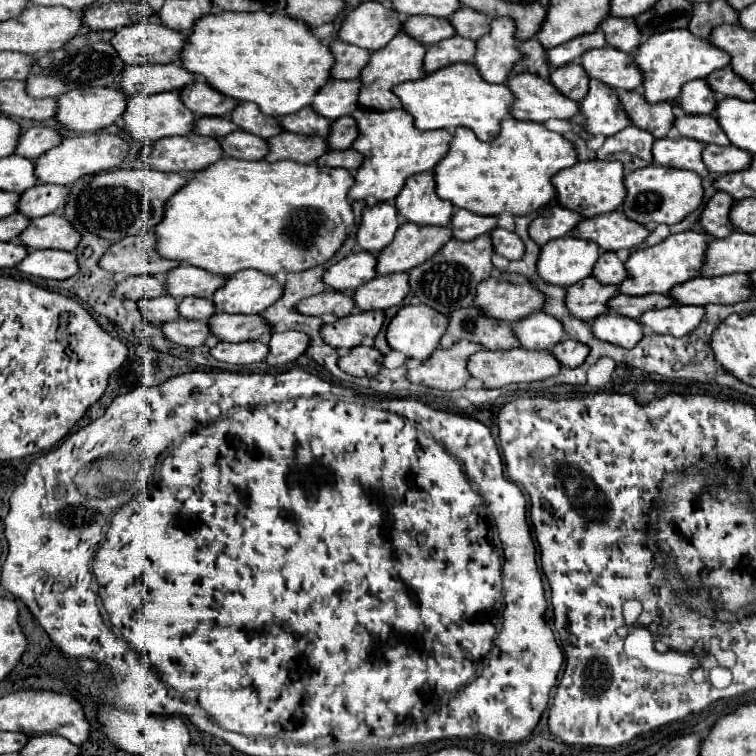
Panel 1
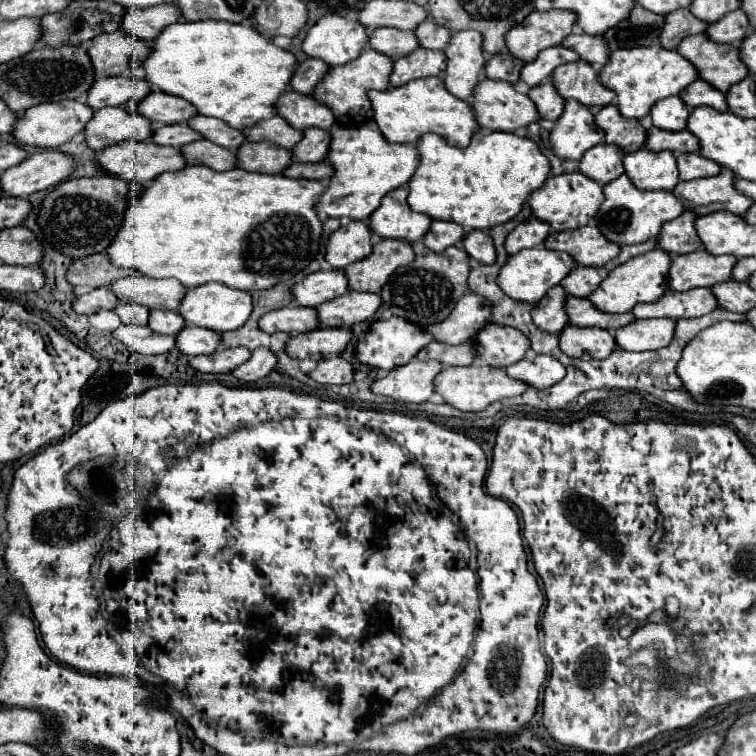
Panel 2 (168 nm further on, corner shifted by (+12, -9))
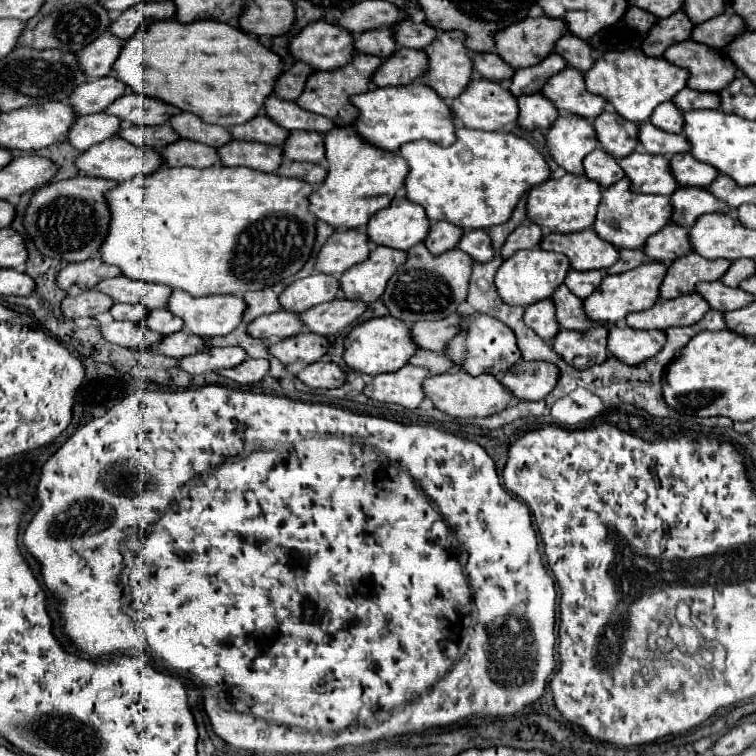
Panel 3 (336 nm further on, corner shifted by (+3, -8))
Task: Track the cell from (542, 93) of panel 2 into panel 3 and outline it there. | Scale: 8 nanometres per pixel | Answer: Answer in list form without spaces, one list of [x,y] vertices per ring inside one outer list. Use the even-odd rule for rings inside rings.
[[[529,94],[529,96],[521,96],[519,98],[519,124],[527,130],[547,130],[553,126],[553,122],[559,118],[559,110],[557,106],[553,106],[553,102],[549,98],[545,98],[545,94]]]

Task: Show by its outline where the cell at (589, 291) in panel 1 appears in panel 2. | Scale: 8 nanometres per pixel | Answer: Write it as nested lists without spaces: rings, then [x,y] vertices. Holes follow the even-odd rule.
[[[552,287],[532,309],[532,323],[550,335],[558,335],[568,319],[564,317],[564,291],[558,287]]]

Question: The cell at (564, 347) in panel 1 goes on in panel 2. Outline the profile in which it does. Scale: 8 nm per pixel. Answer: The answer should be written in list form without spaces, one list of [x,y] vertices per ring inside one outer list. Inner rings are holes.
[[[536,355],[532,359],[522,359],[506,369],[506,375],[518,381],[524,381],[526,385],[534,389],[548,389],[556,381],[564,377],[564,367],[554,357]]]

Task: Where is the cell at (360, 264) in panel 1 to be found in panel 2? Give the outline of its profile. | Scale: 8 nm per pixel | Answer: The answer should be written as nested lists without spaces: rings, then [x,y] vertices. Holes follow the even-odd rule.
[[[338,269],[316,271],[312,275],[306,275],[302,281],[298,281],[290,291],[298,305],[316,307],[348,291],[348,279]]]

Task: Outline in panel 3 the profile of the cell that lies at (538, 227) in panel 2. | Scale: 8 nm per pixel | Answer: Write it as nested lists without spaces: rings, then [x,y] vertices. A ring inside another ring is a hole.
[[[525,222],[525,224],[517,226],[517,228],[509,234],[509,238],[507,238],[507,242],[505,242],[501,254],[503,254],[503,258],[509,258],[509,256],[513,256],[517,250],[537,248],[537,246],[541,244],[541,238],[543,238],[541,226],[539,226],[539,224],[533,224],[533,222]]]

